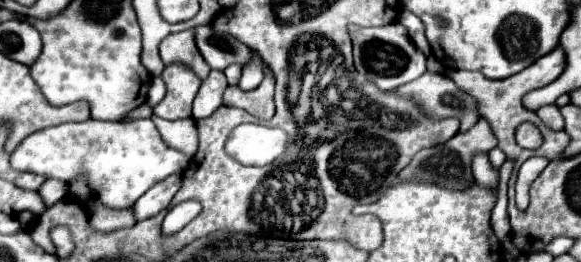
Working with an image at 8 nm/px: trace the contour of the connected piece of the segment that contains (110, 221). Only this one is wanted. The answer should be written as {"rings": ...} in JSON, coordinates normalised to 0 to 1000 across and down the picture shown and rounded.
{"rings":[[[162,763],[162,817],[155,824],[155,863],[176,885],[203,878],[203,870],[224,870],[234,847],[227,794],[196,802],[186,786],[176,786],[169,763]]]}

